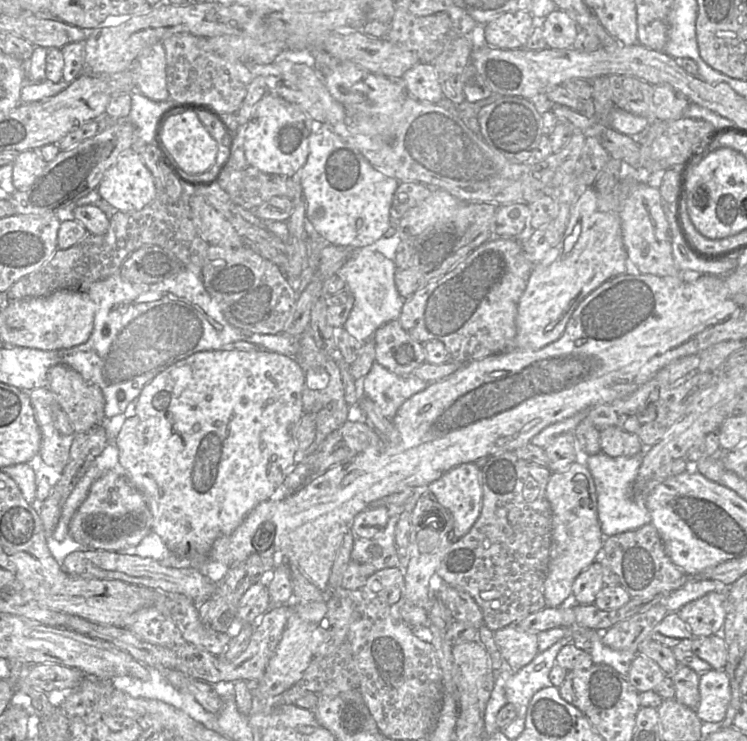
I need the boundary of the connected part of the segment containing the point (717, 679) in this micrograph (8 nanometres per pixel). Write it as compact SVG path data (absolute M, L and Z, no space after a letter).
M715 669L699 675L700 701L697 715L702 722L721 722L731 701L729 676L725 670Z

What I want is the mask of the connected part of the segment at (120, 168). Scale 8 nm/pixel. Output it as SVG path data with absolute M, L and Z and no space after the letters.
M134 148L121 153L96 189L102 200L122 212L139 211L155 197L152 174Z

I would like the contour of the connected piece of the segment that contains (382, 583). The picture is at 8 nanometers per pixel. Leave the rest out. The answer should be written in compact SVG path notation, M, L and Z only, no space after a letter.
M399 567L376 571L361 590L369 599L379 599L387 605L398 604L404 595L404 571Z

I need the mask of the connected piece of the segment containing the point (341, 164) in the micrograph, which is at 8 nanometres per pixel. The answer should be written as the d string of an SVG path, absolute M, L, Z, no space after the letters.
M313 120L309 155L298 172L298 183L306 205L306 217L315 231L328 243L351 249L361 249L384 237L390 224L390 208L400 182L386 176L360 153L353 145L336 134L328 125Z

